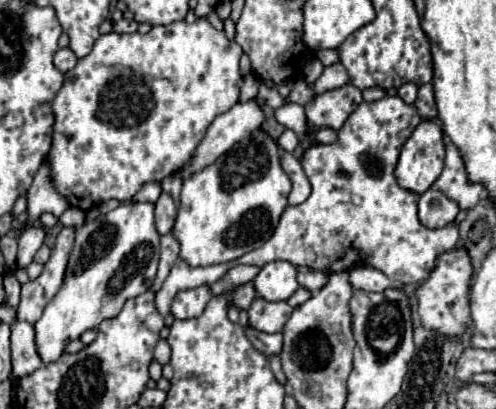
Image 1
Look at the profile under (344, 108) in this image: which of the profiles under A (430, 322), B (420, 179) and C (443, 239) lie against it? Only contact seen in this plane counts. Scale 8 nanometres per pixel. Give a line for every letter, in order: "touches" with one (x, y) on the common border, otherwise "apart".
A: apart
B: apart
C: touches (349, 115)

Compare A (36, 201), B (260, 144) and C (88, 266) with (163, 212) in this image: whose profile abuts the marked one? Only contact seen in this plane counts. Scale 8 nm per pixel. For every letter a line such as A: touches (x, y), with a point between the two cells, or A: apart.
A: apart
B: touches (174, 221)
C: touches (153, 221)

